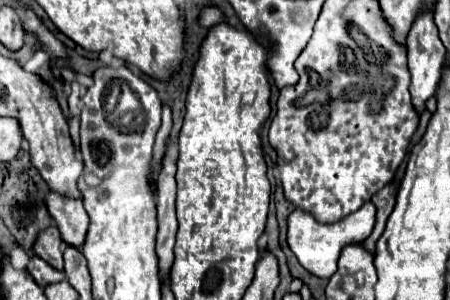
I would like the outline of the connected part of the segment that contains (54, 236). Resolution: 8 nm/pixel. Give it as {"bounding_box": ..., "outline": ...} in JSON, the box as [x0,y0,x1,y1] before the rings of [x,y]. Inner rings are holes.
{"bounding_box":[33,227,63,271],"outline":[[[47,227],[43,229],[33,245],[33,251],[37,257],[41,257],[43,261],[47,261],[51,267],[63,271],[63,241],[59,237],[59,229],[57,227]]]}

